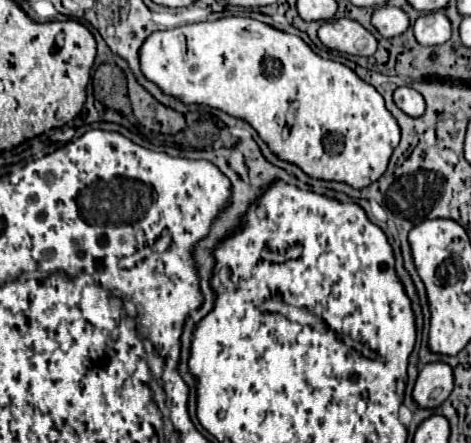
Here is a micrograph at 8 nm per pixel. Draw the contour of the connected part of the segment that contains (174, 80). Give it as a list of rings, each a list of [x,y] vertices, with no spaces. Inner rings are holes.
[[[223,17],[217,19],[217,21],[207,21],[207,23],[191,23],[191,25],[183,25],[183,27],[177,27],[177,29],[165,29],[165,31],[155,31],[151,33],[143,45],[139,47],[139,65],[141,65],[141,73],[153,81],[165,95],[169,97],[175,97],[177,101],[185,103],[185,105],[207,105],[207,107],[213,107],[213,109],[221,109],[237,119],[243,119],[247,121],[257,133],[259,137],[269,145],[269,149],[281,157],[283,161],[287,163],[293,163],[297,165],[299,169],[303,169],[303,173],[307,173],[309,177],[313,179],[323,179],[323,181],[339,181],[339,183],[347,183],[355,189],[363,189],[367,185],[371,185],[373,181],[377,181],[383,171],[387,169],[387,163],[391,159],[391,153],[393,149],[399,145],[399,125],[397,121],[393,119],[393,115],[387,111],[385,107],[385,101],[383,97],[377,93],[375,87],[371,87],[369,83],[365,83],[363,79],[359,79],[349,67],[345,67],[343,63],[335,63],[335,61],[329,61],[329,59],[323,59],[319,57],[317,53],[313,53],[309,49],[309,45],[297,37],[297,35],[289,35],[289,33],[283,33],[279,29],[273,29],[271,25],[265,25],[257,19],[250,17]],[[285,115],[293,115],[293,123],[289,127],[289,137],[287,139],[281,139],[281,129],[285,127]]]

